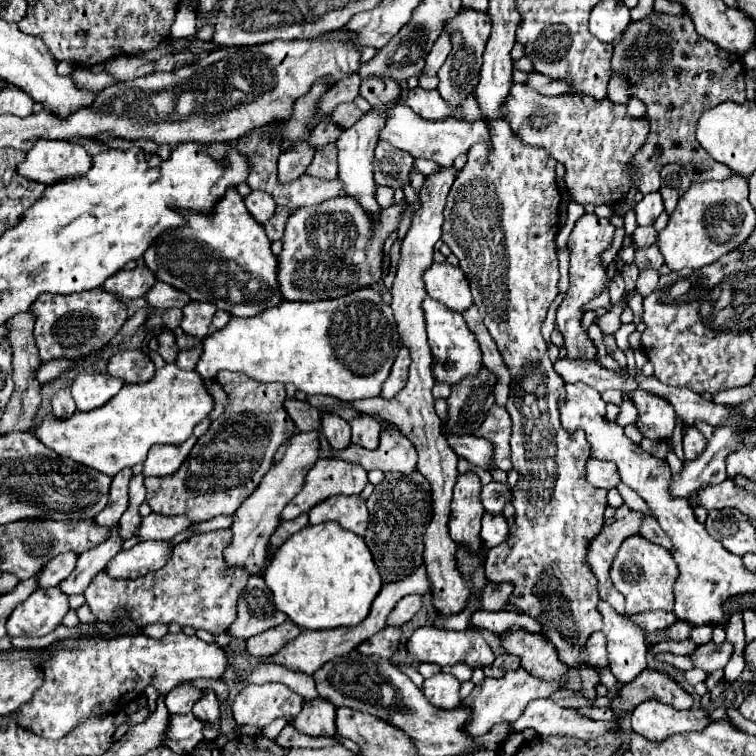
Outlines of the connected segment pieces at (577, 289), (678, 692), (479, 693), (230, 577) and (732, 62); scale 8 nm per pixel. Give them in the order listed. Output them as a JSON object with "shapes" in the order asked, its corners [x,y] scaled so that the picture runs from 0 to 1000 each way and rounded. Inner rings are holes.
{"shapes":[[[[771,283],[761,294],[755,312],[750,317],[750,328],[755,333],[753,336],[755,378],[753,378],[742,405],[737,407],[737,434],[745,442],[753,474],[771,474],[771,476],[787,476],[790,474],[790,458],[784,455],[776,437],[771,434],[769,421],[771,421],[771,405],[803,384],[803,352],[798,352],[795,336],[800,331],[806,331],[811,323],[811,304],[813,304],[813,299],[806,294],[806,288],[792,288],[787,283]]],[[[853,886],[848,894],[821,910],[821,921],[808,931],[808,937],[816,942],[816,947],[821,947],[827,939],[837,939],[843,931],[848,931],[848,926],[858,923],[866,923],[898,939],[911,939],[919,929],[914,918],[898,910],[882,892]]],[[[692,884],[671,886],[668,894],[663,894],[663,897],[642,897],[639,905],[628,907],[626,915],[610,926],[610,931],[623,939],[623,950],[615,958],[615,971],[623,976],[634,976],[657,958],[668,958],[668,955],[679,958],[687,950],[687,944],[692,944],[692,937],[702,926],[726,923],[726,918],[731,918],[742,907],[745,907],[745,902],[718,902],[718,899],[697,892],[697,886],[692,886]]],[[[284,701],[266,709],[255,709],[229,726],[229,743],[213,755],[173,766],[144,765],[142,759],[128,759],[118,778],[110,783],[115,799],[128,807],[123,810],[131,820],[144,823],[155,815],[152,807],[168,810],[176,823],[184,828],[205,823],[234,823],[239,828],[269,831],[279,839],[300,836],[308,820],[313,817],[313,791],[321,783],[329,759],[321,751],[303,754],[295,743],[295,725],[306,717],[306,701]],[[144,796],[155,796],[152,807],[144,807]]],[[[864,13],[851,26],[835,26],[829,40],[813,58],[808,77],[811,98],[832,108],[832,119],[853,138],[858,161],[856,188],[832,214],[832,235],[843,243],[843,254],[856,257],[872,251],[872,228],[880,217],[901,217],[914,241],[956,238],[967,230],[962,220],[946,214],[919,183],[925,153],[951,135],[985,132],[985,90],[978,74],[927,50],[909,16],[896,21]]]]}

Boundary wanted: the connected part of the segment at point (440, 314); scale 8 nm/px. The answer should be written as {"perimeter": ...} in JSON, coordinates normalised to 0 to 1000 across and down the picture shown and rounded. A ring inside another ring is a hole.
{"perimeter":[[[562,394],[560,410],[562,410],[567,458],[570,458],[570,468],[573,468],[573,497],[575,497],[575,503],[594,508],[594,511],[602,511],[612,500],[634,495],[636,487],[639,487],[639,466],[636,466],[636,458],[634,458],[628,442],[623,442],[618,426],[612,426],[612,418],[607,413],[594,410],[583,399],[575,399],[573,394]],[[591,481],[599,481],[597,492],[591,492],[591,487],[589,487]]]}

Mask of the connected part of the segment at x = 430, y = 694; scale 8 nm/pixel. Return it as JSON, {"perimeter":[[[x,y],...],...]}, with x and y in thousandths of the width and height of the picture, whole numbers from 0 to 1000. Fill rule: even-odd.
{"perimeter":[[[575,892],[573,897],[562,899],[560,918],[573,934],[597,939],[604,934],[604,926],[607,926],[604,897],[597,892]]]}

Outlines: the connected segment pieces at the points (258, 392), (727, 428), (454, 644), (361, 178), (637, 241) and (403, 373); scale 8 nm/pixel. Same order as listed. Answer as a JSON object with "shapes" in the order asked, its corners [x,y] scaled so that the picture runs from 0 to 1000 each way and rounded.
{"shapes":[[[[290,492],[287,505],[295,508],[306,526],[298,548],[290,550],[261,582],[247,611],[242,611],[231,627],[192,632],[194,667],[205,680],[247,683],[253,690],[306,683],[356,624],[366,593],[393,571],[390,561],[374,542],[374,508],[337,505],[335,500],[311,492]]],[[[964,556],[962,561],[951,563],[943,579],[935,585],[933,598],[914,611],[903,611],[903,622],[893,627],[888,638],[890,656],[909,659],[914,651],[922,651],[930,640],[943,643],[962,635],[959,603],[972,595],[972,569],[980,569],[980,563],[972,556]]],[[[560,828],[544,839],[536,860],[552,876],[567,876],[567,878],[581,878],[581,881],[599,881],[604,876],[618,876],[620,881],[628,884],[628,881],[647,881],[655,873],[655,865],[647,857],[647,852],[626,831],[618,831],[612,836],[591,836],[575,828]]],[[[525,135],[515,138],[515,140],[507,140],[507,143],[491,143],[488,148],[483,148],[478,153],[475,161],[470,161],[470,167],[454,172],[454,177],[446,183],[446,196],[448,196],[448,235],[454,238],[454,246],[456,246],[456,257],[462,259],[470,259],[480,275],[499,286],[501,283],[501,270],[496,265],[496,238],[493,238],[493,198],[496,198],[496,190],[501,185],[501,172],[507,169],[507,156],[515,151],[515,146],[525,140]]],[[[843,299],[837,312],[835,312],[835,320],[837,320],[840,328],[856,328],[856,325],[869,320],[869,307],[866,307],[864,299],[856,299],[856,302]]],[[[530,458],[528,468],[525,468],[525,476],[522,476],[522,481],[520,481],[520,487],[517,487],[517,495],[515,495],[515,500],[507,505],[504,526],[517,529],[517,526],[520,526],[520,524],[522,524],[522,521],[536,511],[536,505],[538,505],[541,479],[544,479],[541,466],[538,466],[538,460]]]]}

